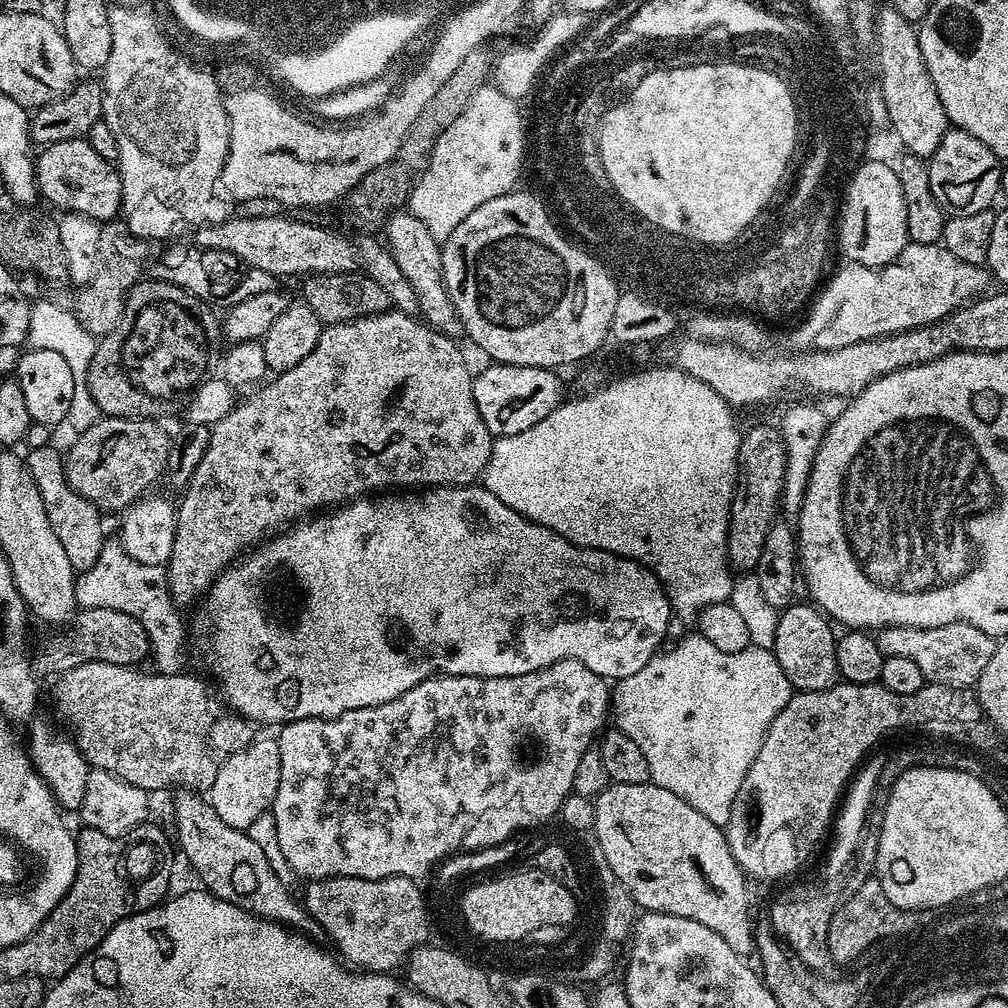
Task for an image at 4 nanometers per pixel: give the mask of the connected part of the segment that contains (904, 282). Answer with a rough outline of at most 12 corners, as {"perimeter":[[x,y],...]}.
{"perimeter":[[943,243],[845,263],[788,336],[825,352],[937,323],[987,293]]}

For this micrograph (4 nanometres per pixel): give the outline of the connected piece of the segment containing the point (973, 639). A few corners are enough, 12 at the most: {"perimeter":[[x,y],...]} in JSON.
{"perimeter":[[963,620],[875,633],[885,656],[925,681],[972,686],[997,641]]}

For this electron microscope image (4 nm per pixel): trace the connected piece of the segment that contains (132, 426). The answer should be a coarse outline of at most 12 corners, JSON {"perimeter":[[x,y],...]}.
{"perimeter":[[152,418],[97,420],[66,452],[101,513],[131,508],[174,452]]}

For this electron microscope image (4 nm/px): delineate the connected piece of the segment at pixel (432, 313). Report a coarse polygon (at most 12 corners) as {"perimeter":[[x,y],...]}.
{"perimeter":[[407,210],[391,213],[387,247],[445,336],[462,325],[444,284],[441,241]]}

